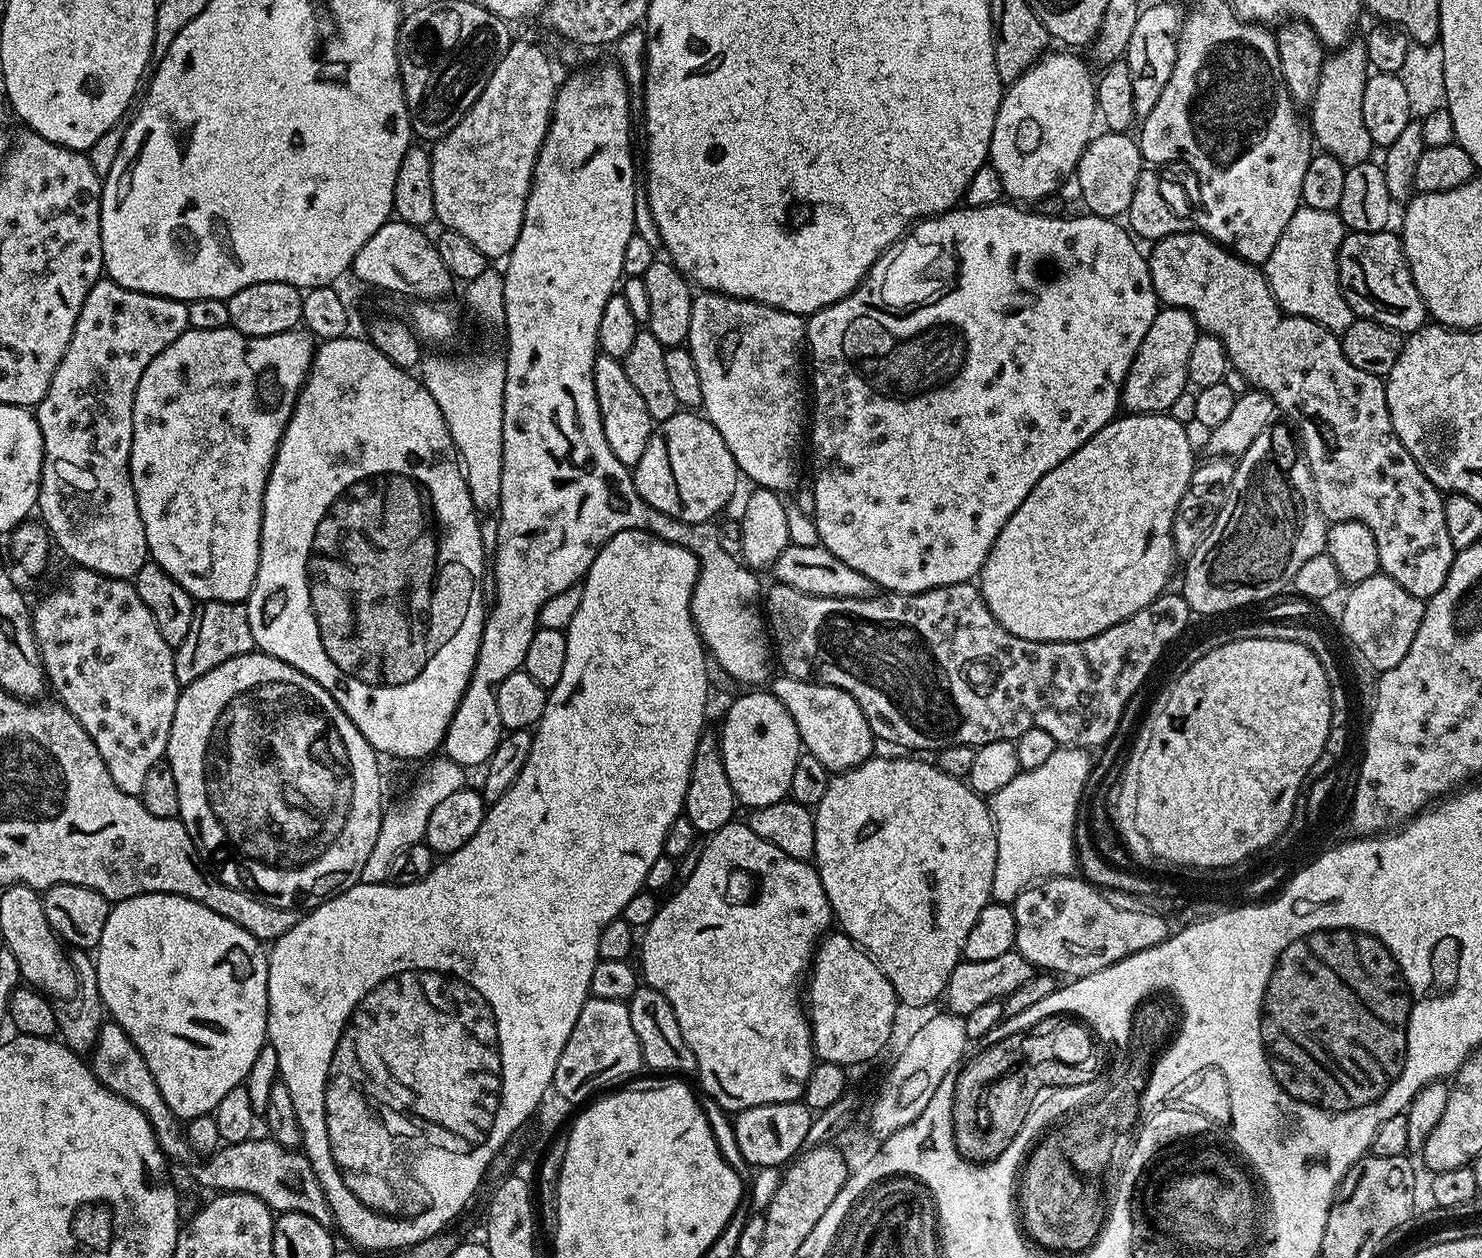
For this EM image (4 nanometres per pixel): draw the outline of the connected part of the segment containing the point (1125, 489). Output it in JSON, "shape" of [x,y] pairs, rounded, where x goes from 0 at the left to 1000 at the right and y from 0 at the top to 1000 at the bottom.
{"shape":[[[758,329],[750,334],[744,342],[741,342],[741,345],[738,345],[738,348],[735,348],[727,358],[725,358],[725,361],[722,361],[719,367],[711,370],[709,377],[702,381],[700,386],[698,386],[698,390],[692,393],[690,402],[687,402],[687,405],[682,409],[665,447],[661,451],[660,459],[661,475],[665,479],[668,488],[671,488],[671,491],[677,499],[682,501],[682,504],[693,509],[732,509],[738,507],[749,501],[749,498],[768,488],[768,485],[776,482],[779,475],[784,473],[789,467],[791,445],[794,444],[794,437],[791,434],[792,409],[795,405],[795,399],[798,399],[803,386],[804,375],[808,368],[808,363],[804,360],[804,350],[802,347],[802,343],[802,341],[790,329]]]}

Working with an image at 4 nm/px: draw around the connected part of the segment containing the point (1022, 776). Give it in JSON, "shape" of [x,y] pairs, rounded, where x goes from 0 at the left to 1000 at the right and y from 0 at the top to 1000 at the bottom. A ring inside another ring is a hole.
{"shape":[[[714,593],[703,609],[688,612],[683,621],[668,633],[673,669],[669,702],[671,718],[682,719],[690,707],[702,700],[723,696],[727,692],[726,657],[729,648],[729,636],[738,607],[735,595]]]}

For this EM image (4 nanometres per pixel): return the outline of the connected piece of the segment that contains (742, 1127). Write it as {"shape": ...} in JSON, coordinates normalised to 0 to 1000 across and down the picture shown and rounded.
{"shape":[[[536,874],[501,882],[496,885],[494,895],[501,921],[505,927],[508,929],[526,928],[531,926],[543,912],[543,905],[544,901],[547,901],[549,890],[549,882],[540,874]]]}

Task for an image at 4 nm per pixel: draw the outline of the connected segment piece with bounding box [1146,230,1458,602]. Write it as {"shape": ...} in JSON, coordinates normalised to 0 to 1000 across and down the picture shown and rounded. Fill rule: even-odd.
{"shape":[[[800,183],[795,186],[789,186],[787,189],[779,192],[777,195],[777,201],[774,201],[775,214],[776,215],[776,224],[779,224],[779,234],[783,242],[789,245],[797,245],[800,246],[806,253],[808,262],[812,262],[814,266],[822,269],[826,277],[829,279],[829,285],[832,293],[834,293],[843,302],[845,309],[854,312],[856,316],[861,320],[861,328],[873,341],[876,347],[876,352],[879,359],[880,364],[883,367],[883,372],[885,375],[885,389],[888,390],[888,401],[891,404],[894,414],[902,417],[909,413],[916,413],[924,420],[924,424],[927,424],[927,431],[930,434],[930,454],[933,457],[941,459],[946,469],[951,469],[960,478],[964,478],[970,469],[973,469],[973,463],[976,463],[976,456],[978,456],[980,444],[982,443],[984,436],[978,431],[978,421],[976,421],[976,405],[974,405],[974,394],[972,389],[968,387],[965,380],[960,377],[957,367],[946,355],[941,339],[938,335],[938,326],[935,323],[935,313],[934,312],[935,303],[927,297],[922,297],[922,294],[916,294],[916,291],[911,291],[908,281],[904,274],[904,267],[898,264],[895,259],[887,256],[884,253],[878,251],[870,251],[864,246],[864,242],[860,237],[857,231],[856,223],[852,215],[848,211],[841,208],[833,200],[829,200],[828,197],[824,197],[821,192],[813,188],[809,183]]]}

